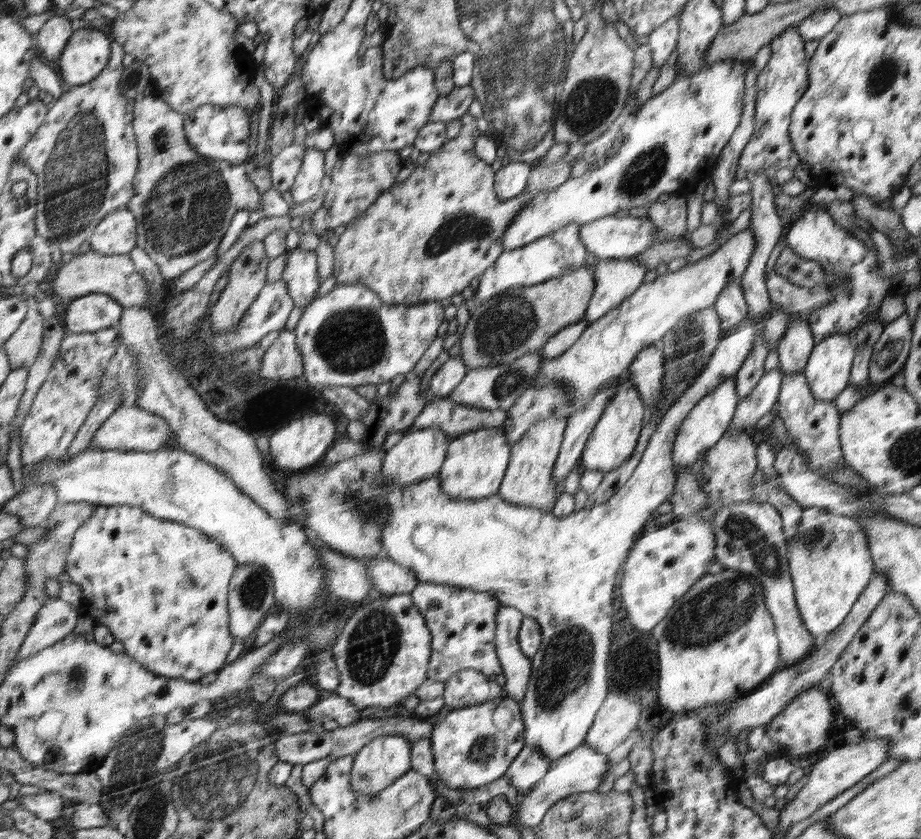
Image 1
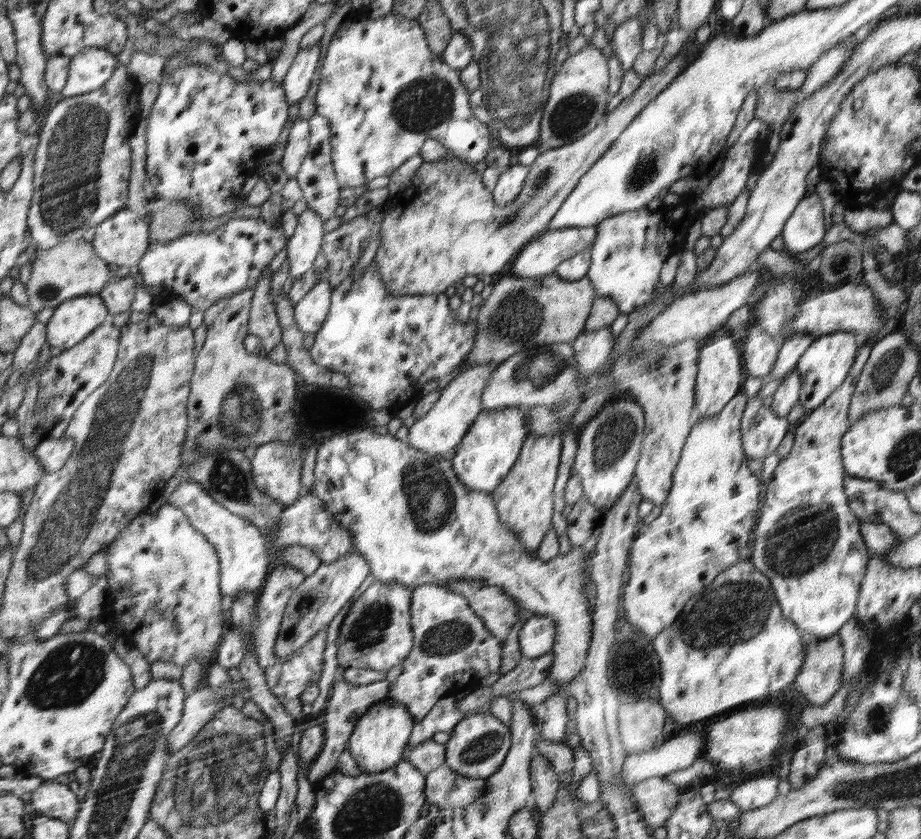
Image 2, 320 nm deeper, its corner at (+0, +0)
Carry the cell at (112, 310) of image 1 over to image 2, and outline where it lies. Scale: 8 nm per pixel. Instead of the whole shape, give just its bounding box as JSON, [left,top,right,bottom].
[47,295,109,353]

